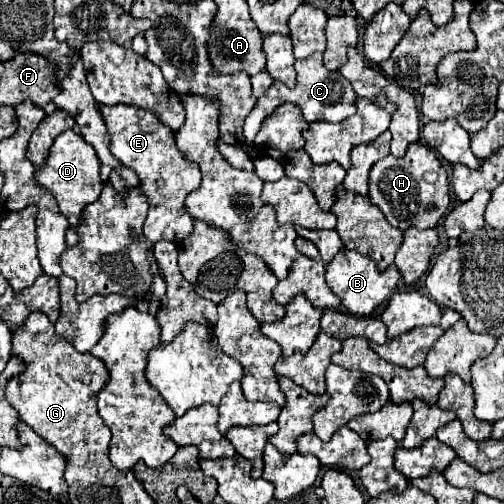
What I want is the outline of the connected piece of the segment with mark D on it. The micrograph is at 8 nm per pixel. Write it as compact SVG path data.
M65 130L55 144L51 146L49 158L45 162L43 168L37 170L35 174L35 182L43 188L49 188L51 194L55 196L59 210L63 216L67 218L77 218L81 220L81 212L87 204L95 202L103 190L103 180L99 176L99 158L93 150L93 146L89 146L79 134L75 134L73 130Z

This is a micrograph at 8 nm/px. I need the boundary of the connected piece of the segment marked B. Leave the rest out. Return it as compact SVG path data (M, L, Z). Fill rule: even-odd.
M341 250L331 264L327 264L327 286L335 292L343 306L355 316L369 316L377 306L381 306L395 290L401 274L397 266L389 266L387 270L379 270L371 258L357 254L355 250Z

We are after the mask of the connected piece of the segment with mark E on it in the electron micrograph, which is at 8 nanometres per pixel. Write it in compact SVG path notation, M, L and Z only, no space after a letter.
M101 104L101 114L109 130L111 154L139 176L137 188L147 196L149 212L143 224L145 238L153 244L159 240L181 242L193 232L193 218L185 210L185 198L201 186L199 166L185 160L185 156L175 146L173 132L157 118L155 112L129 104Z

